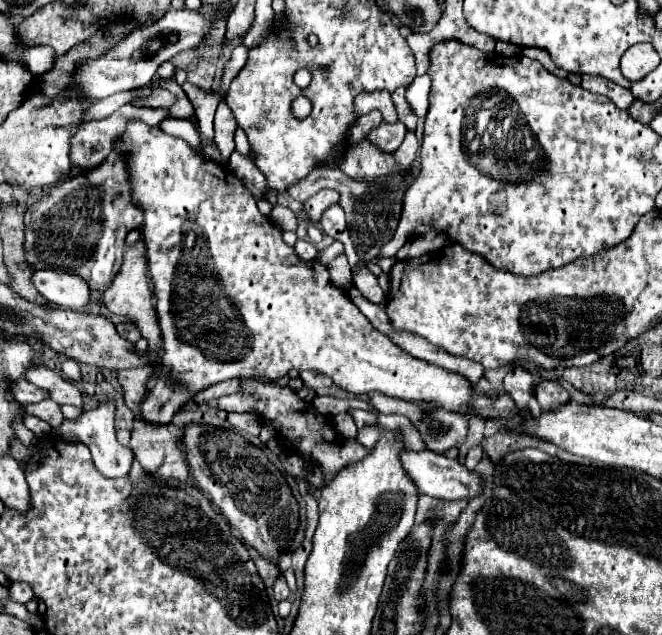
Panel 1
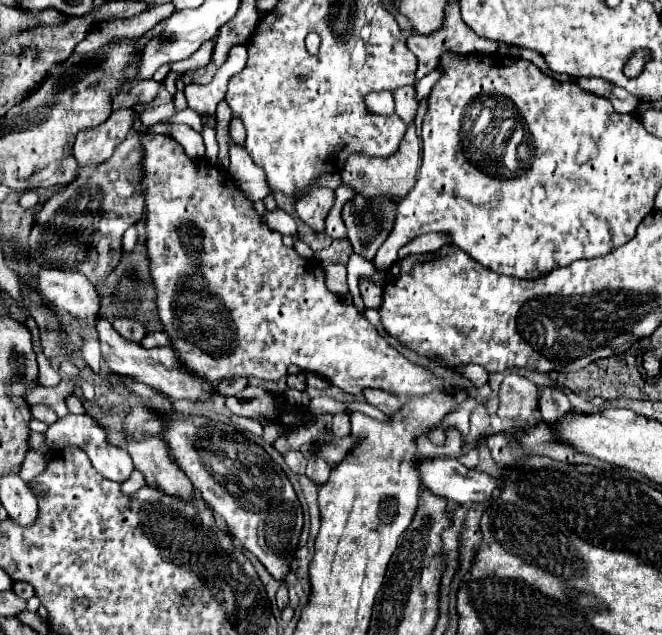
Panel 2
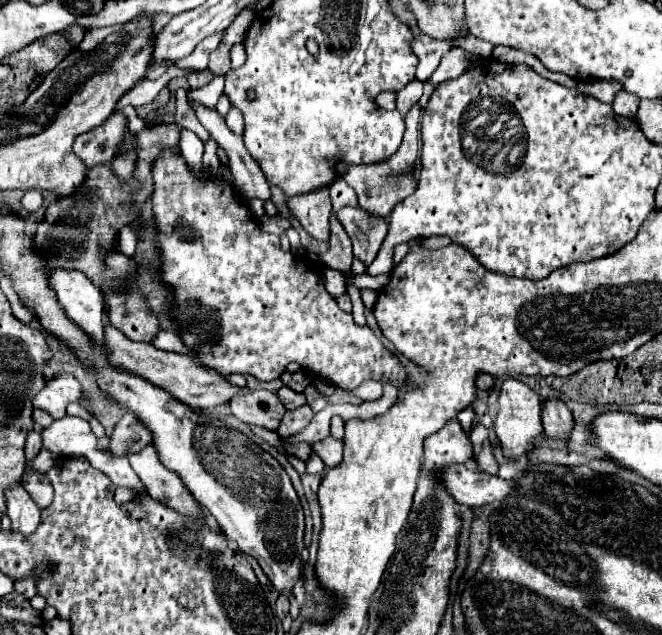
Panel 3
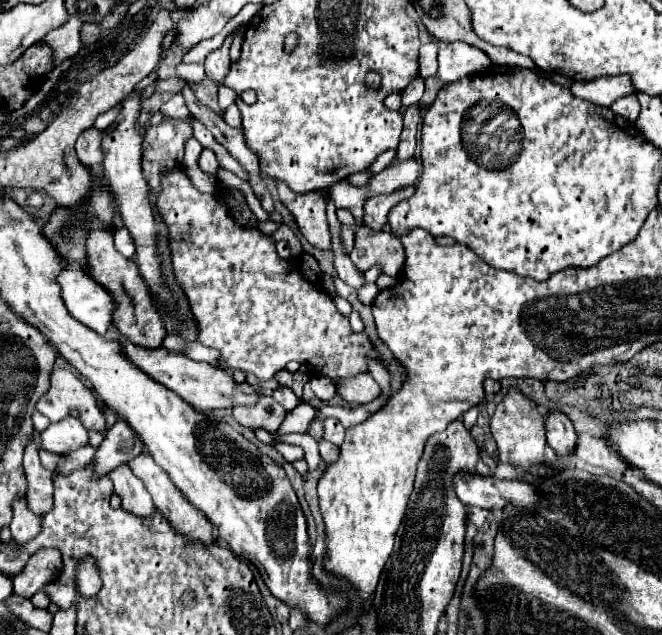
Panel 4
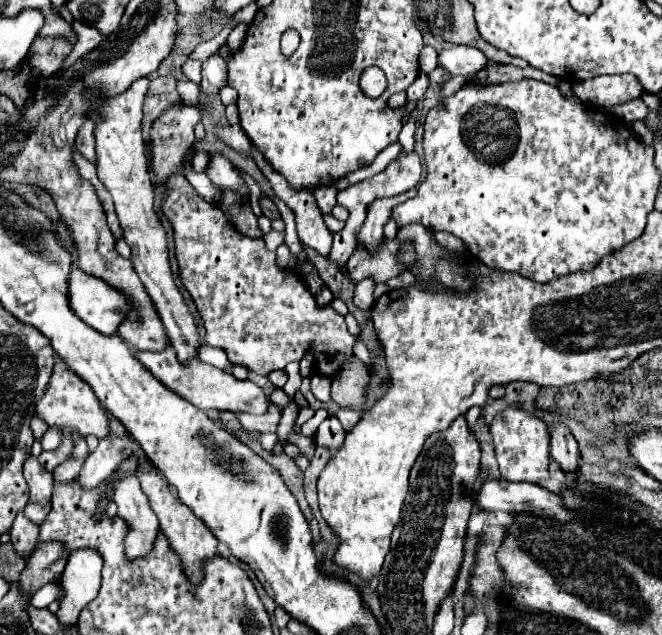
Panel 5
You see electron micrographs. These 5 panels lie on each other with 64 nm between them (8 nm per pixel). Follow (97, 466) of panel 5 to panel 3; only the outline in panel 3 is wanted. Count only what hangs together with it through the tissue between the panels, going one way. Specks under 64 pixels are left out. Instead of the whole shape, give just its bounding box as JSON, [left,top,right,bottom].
[106,412,148,458]

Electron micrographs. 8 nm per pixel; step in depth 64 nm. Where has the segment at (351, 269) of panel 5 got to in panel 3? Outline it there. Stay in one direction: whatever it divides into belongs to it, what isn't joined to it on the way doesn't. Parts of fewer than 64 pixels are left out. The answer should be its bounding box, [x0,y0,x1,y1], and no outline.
[338,208,388,266]

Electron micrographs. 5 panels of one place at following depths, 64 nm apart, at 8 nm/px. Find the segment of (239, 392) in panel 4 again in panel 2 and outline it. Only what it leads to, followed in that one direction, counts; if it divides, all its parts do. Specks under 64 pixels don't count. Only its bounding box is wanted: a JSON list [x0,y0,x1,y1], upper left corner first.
[98,318,218,402]

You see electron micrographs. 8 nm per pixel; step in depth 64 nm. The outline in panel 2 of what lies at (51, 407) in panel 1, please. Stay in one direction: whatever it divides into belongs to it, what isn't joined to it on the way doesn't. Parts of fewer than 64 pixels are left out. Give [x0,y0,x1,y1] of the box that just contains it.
[32,406,58,424]

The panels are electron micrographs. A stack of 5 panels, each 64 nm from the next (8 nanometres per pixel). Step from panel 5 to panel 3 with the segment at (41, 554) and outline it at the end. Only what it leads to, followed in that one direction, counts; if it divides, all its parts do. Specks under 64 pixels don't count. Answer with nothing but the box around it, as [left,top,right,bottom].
[14,574,38,598]

